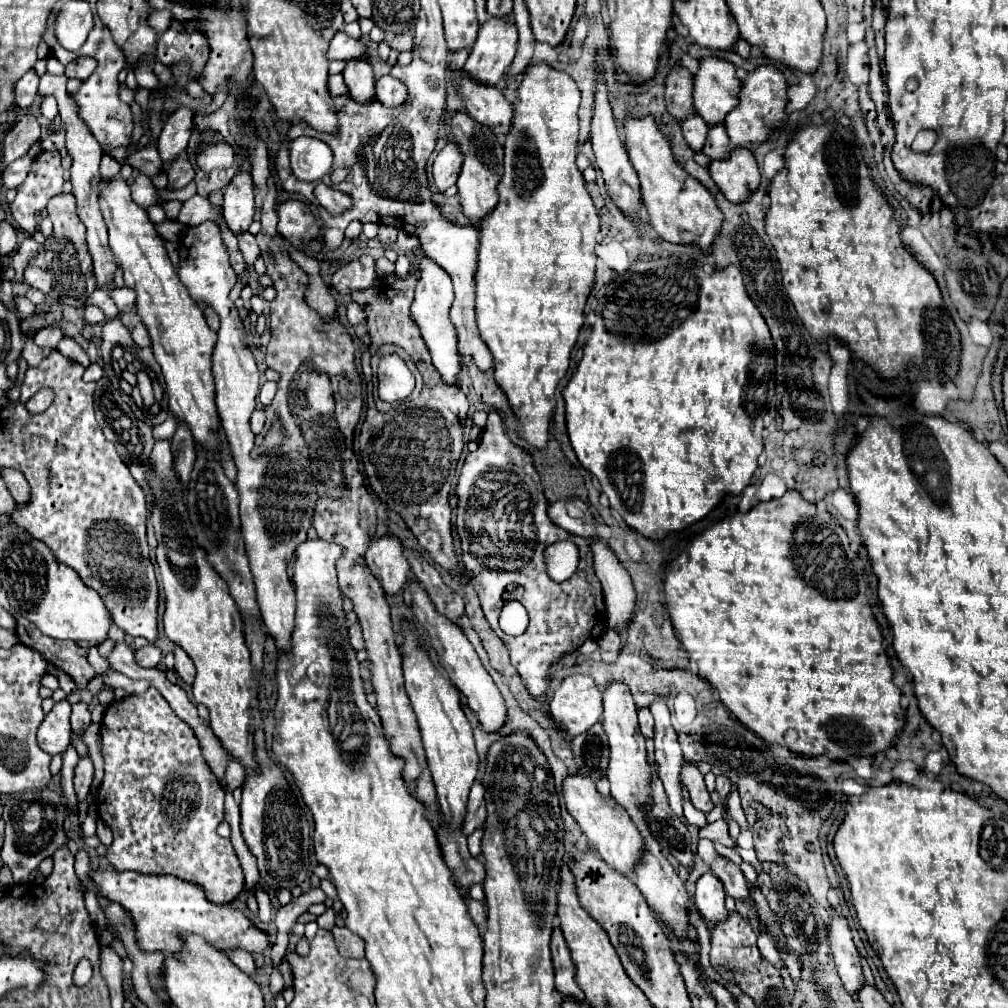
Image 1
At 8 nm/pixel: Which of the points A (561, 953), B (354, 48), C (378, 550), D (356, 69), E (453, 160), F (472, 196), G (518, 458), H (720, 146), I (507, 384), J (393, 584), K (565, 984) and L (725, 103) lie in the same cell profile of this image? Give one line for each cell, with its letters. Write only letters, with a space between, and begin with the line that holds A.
A K
B
C J
D
E
F
G
H
I
L

